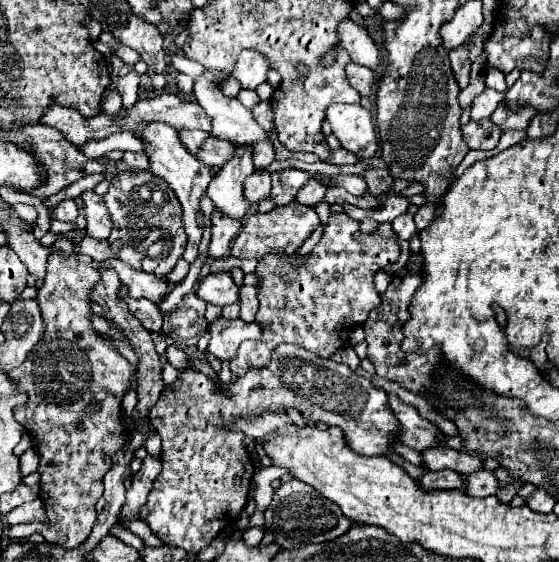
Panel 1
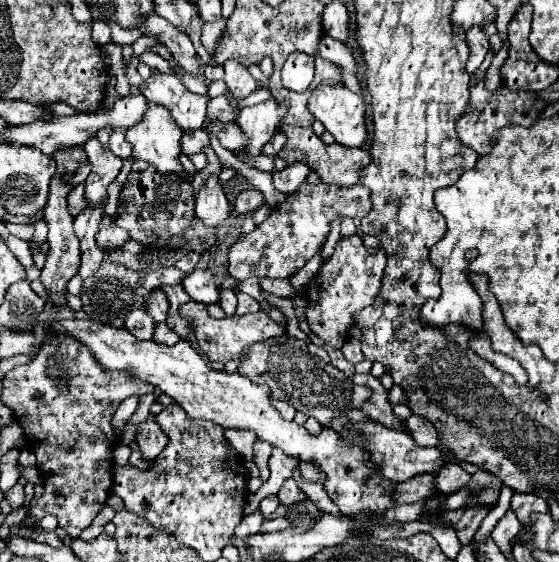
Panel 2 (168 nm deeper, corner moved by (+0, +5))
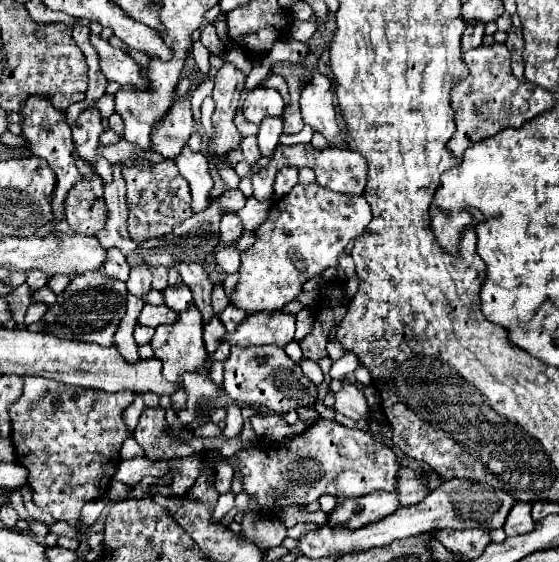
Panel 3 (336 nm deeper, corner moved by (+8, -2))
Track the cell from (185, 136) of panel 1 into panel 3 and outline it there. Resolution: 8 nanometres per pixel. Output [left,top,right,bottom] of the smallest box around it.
[90,36,144,84]

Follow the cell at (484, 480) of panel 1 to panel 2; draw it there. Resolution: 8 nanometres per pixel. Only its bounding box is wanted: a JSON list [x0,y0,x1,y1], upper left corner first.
[438,463,472,495]

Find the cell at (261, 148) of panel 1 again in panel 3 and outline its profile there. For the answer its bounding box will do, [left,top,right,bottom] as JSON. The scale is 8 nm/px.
[258,116,284,158]

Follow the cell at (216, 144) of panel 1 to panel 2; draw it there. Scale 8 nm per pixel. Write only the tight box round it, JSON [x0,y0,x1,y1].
[184,129,210,155]

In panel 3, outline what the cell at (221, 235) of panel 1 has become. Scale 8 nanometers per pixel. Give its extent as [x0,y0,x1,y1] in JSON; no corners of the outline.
[176,146,212,212]

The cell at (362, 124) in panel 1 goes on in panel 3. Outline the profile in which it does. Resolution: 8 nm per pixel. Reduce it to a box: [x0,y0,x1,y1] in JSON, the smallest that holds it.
[300,70,340,140]

